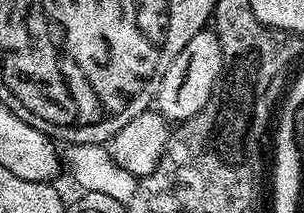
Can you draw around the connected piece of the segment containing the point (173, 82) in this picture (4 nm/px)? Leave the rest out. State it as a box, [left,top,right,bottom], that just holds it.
[154,27,223,123]

